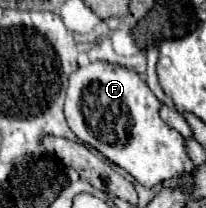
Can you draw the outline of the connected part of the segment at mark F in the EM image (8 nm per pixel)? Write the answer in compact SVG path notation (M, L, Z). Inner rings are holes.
M90 62L88 66L80 66L70 76L66 104L64 104L64 114L66 114L70 130L82 142L102 152L110 162L130 172L146 188L152 188L170 178L186 174L186 162L188 162L188 154L184 150L184 138L160 118L158 110L160 110L158 98L150 92L146 82L134 70L114 66L108 62Z

